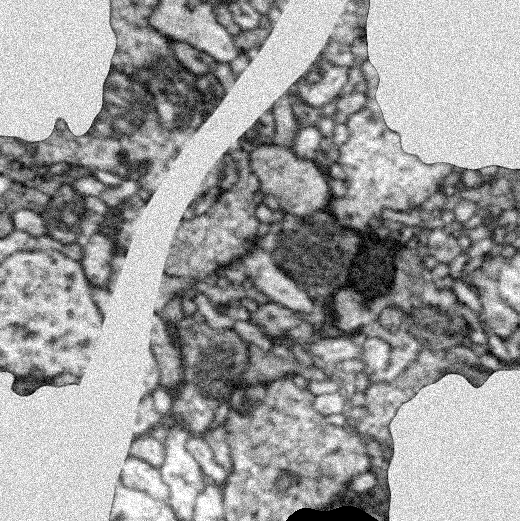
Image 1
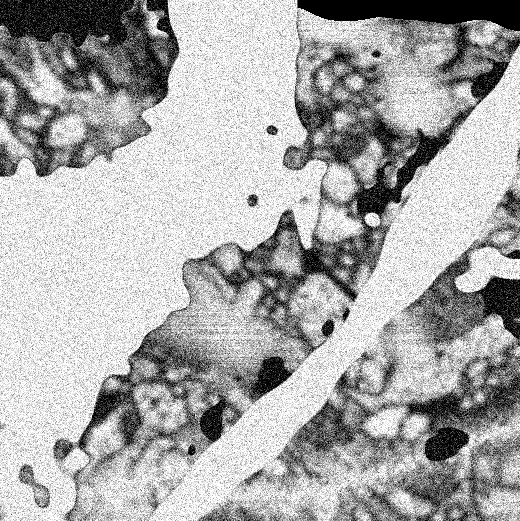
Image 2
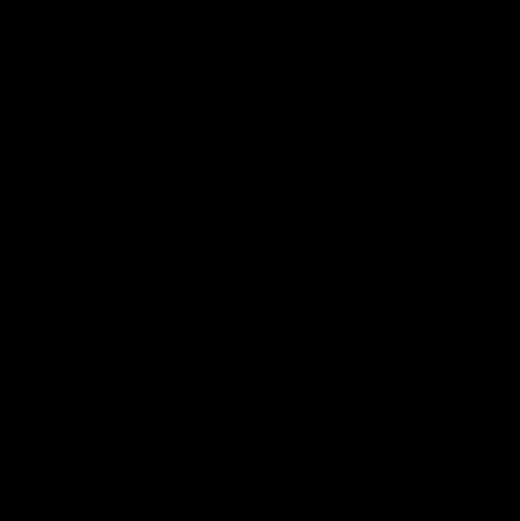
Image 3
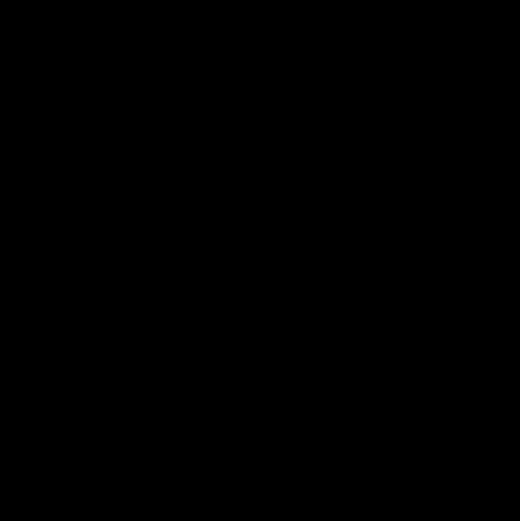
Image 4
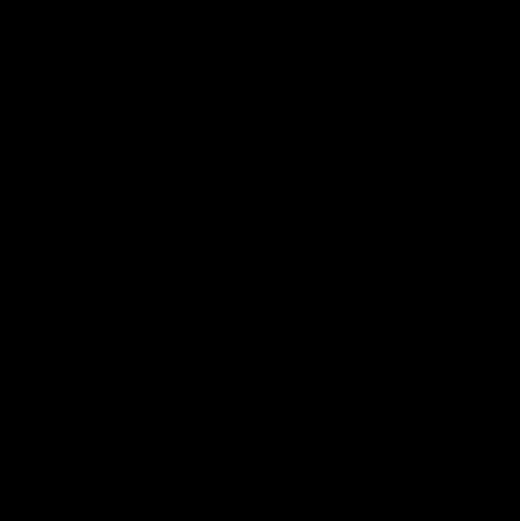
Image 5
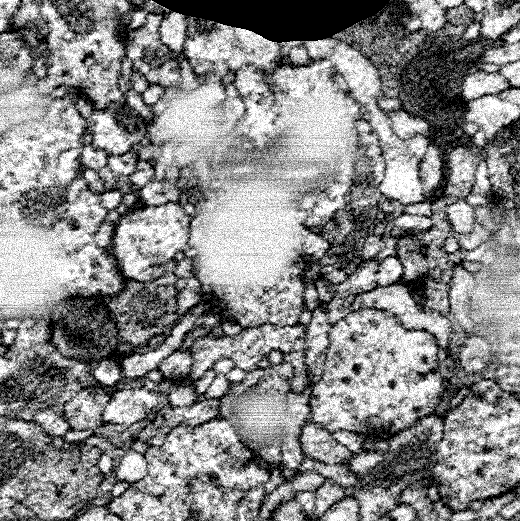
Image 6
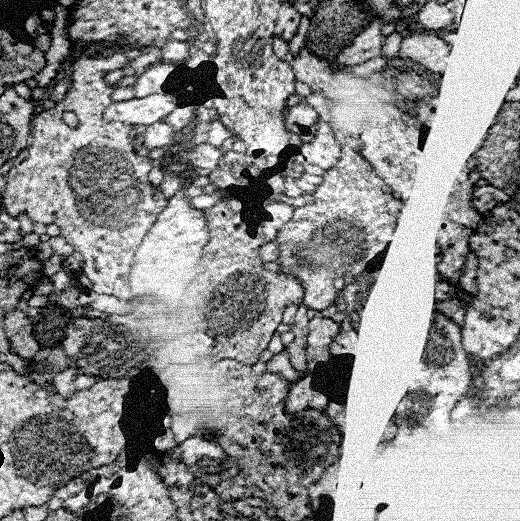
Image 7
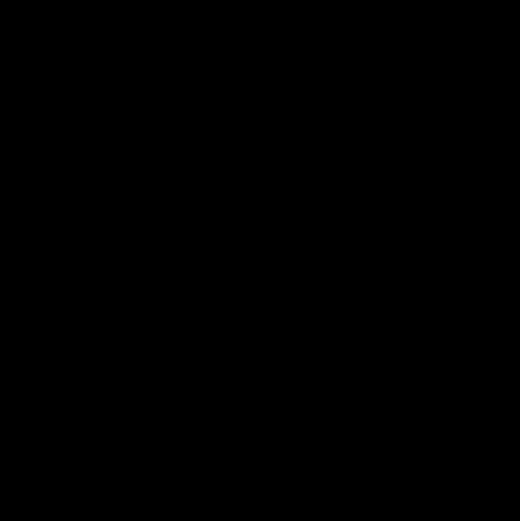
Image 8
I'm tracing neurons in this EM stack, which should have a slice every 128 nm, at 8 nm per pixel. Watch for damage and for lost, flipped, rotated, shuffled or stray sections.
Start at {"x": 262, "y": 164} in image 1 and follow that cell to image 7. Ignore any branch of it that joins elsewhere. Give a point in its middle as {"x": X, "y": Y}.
{"x": 165, "y": 260}

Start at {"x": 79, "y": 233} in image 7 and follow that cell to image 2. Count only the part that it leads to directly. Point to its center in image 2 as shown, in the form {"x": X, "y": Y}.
{"x": 461, "y": 307}

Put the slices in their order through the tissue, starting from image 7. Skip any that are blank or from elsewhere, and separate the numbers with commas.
7, 2, 6, 1

